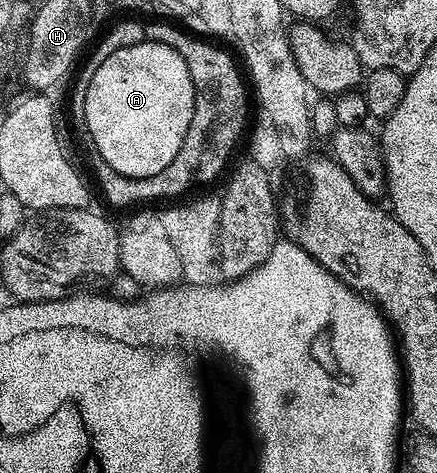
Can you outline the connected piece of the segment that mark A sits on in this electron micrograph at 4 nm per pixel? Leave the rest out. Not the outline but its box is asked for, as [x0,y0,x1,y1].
[81,39,195,177]

